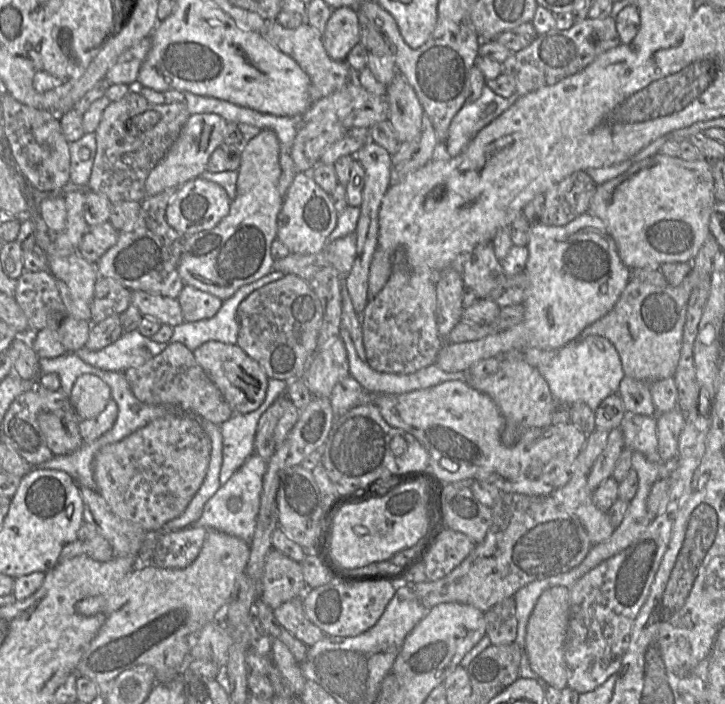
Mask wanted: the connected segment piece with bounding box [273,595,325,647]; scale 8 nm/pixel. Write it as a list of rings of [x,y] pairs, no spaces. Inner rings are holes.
[[[303,595],[285,602],[273,610],[277,622],[307,647],[313,646],[324,637],[324,632],[305,615]]]

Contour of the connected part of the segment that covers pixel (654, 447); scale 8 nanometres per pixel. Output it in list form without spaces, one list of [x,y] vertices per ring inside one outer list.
[[[625,412],[620,428],[625,448],[641,452],[651,462],[662,463],[658,452],[657,415]]]

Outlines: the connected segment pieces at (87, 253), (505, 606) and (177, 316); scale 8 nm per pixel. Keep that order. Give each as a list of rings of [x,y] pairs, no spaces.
[[[110,221],[90,226],[78,247],[78,252],[88,262],[96,264],[102,255],[118,240],[117,231]]]
[[[508,597],[484,612],[486,634],[493,645],[515,642],[518,620],[514,597]]]
[[[134,290],[131,294],[131,303],[139,309],[144,317],[155,319],[161,324],[175,327],[184,322],[177,298]]]

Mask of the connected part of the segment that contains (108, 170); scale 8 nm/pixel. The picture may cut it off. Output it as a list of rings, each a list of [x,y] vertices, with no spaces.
[[[135,87],[122,99],[111,102],[104,110],[95,131],[97,151],[88,190],[106,196],[112,204],[123,201],[142,202],[147,197],[145,182],[149,173],[178,139],[190,115],[185,102],[153,104]]]

